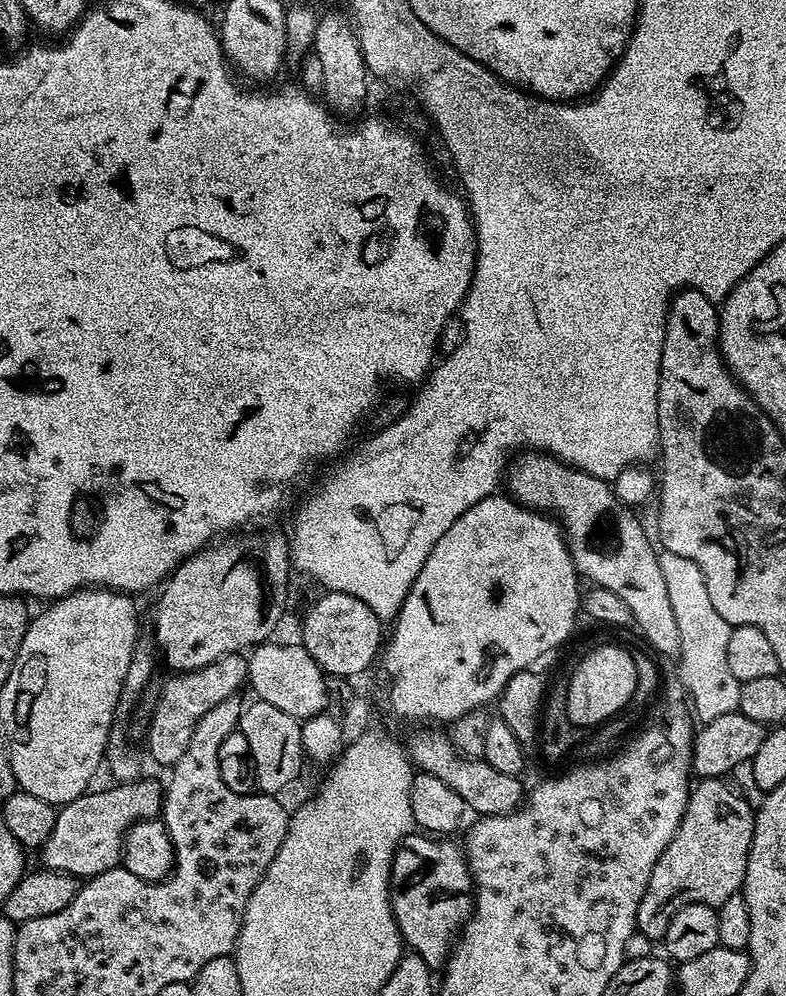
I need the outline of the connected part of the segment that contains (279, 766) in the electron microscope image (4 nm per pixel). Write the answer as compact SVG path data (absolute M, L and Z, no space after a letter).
M253 699L251 703L244 704L238 731L246 734L246 743L250 745L257 789L264 794L280 794L287 784L295 782L300 767L306 764L300 733L301 721L286 714L286 710L278 710L278 706L270 706L270 702Z

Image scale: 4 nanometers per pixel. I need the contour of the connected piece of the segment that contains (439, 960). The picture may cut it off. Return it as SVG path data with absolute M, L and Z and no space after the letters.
M409 834L404 838L403 850L397 852L392 859L390 899L400 939L407 947L409 944L412 947L409 949L422 957L433 970L443 969L460 929L467 924L474 911L474 885L472 872L468 869L468 859L464 856L463 847L459 843L451 844L452 842L451 839L433 838L428 834Z

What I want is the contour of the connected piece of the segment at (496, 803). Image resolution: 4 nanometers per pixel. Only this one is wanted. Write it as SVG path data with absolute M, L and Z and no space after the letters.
M447 731L416 732L406 740L406 751L409 760L419 771L434 774L434 778L442 778L452 790L457 791L458 798L462 798L469 809L472 808L480 816L501 816L507 812L514 812L521 807L526 796L526 788L520 785L520 776L502 774L502 770L494 770L482 758L463 756L452 745L452 739Z

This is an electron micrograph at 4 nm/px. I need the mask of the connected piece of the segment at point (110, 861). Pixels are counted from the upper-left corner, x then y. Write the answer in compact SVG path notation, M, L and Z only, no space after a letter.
M139 778L131 783L117 783L114 788L104 788L101 792L89 790L84 795L74 798L74 802L63 805L57 811L54 830L46 838L43 848L39 849L43 867L52 868L55 872L69 872L77 878L91 878L106 870L117 867L124 854L124 835L140 820L159 817L162 812L162 788L152 780Z

